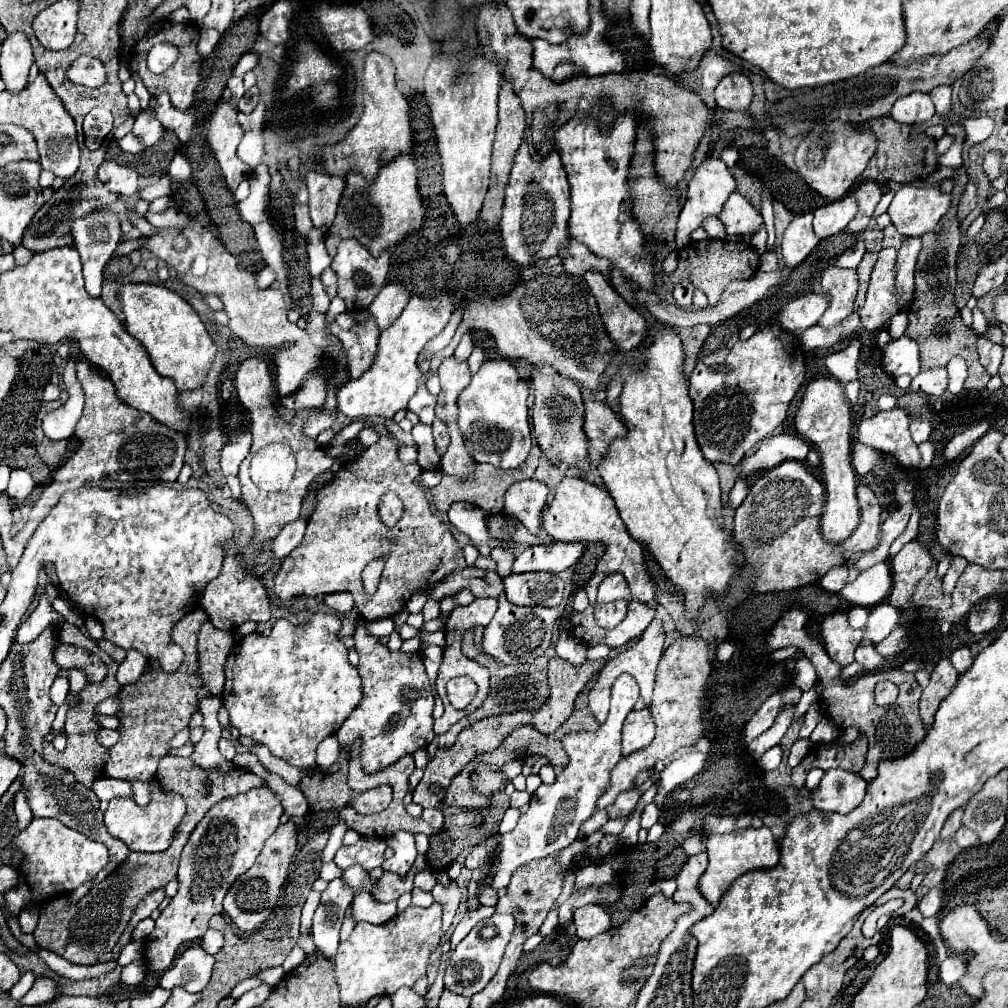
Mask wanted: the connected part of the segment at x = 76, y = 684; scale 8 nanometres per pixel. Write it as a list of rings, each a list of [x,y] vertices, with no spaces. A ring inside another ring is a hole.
[[[61,669],[59,671],[61,675],[65,673],[67,677],[69,677],[69,685],[71,685],[71,693],[79,693],[85,685],[87,685],[87,679],[85,679],[85,675],[83,675],[83,671],[79,671],[79,669]]]

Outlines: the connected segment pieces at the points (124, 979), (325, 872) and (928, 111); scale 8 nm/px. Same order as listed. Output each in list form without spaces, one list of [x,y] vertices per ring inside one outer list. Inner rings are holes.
[[[141,959],[131,962],[122,969],[121,982],[129,986],[141,984],[148,972],[146,962]]]
[[[329,861],[329,863],[323,863],[323,867],[321,867],[321,879],[325,879],[325,881],[333,881],[335,877],[341,877],[341,869],[333,863],[333,861]]]
[[[919,91],[897,99],[893,109],[891,109],[891,117],[895,117],[895,121],[907,123],[907,125],[925,123],[933,115],[935,115],[935,107],[933,107],[929,95],[919,93]]]

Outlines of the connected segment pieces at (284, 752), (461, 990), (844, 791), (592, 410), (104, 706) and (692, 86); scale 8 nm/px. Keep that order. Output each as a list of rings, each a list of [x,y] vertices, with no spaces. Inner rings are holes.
[[[315,613],[305,625],[293,625],[287,619],[279,619],[275,621],[269,637],[249,633],[233,645],[225,659],[225,687],[221,699],[227,705],[233,727],[241,735],[267,745],[275,757],[293,767],[315,767],[317,745],[325,737],[333,735],[361,703],[361,677],[347,661],[347,647],[339,639],[339,629],[341,619],[333,613]]]
[[[495,913],[493,917],[479,921],[453,951],[449,967],[445,971],[445,987],[451,989],[453,993],[467,995],[467,997],[483,991],[485,985],[489,983],[489,979],[497,973],[497,969],[501,965],[503,951],[509,943],[513,927],[515,927],[515,919],[511,919],[511,915],[497,915]]]
[[[827,769],[819,787],[811,789],[811,803],[819,811],[851,813],[865,795],[867,781],[845,769]]]
[[[587,399],[585,401],[585,417],[583,417],[583,429],[589,439],[605,437],[609,443],[615,437],[625,435],[623,423],[617,419],[613,409],[601,401]]]
[[[115,696],[107,698],[96,707],[96,710],[102,715],[115,716],[119,712],[119,703],[117,703],[117,698]]]
[[[713,49],[705,51],[703,57],[699,59],[699,65],[695,71],[685,71],[685,73],[679,73],[679,75],[671,75],[665,71],[665,67],[661,65],[653,65],[649,71],[651,73],[659,73],[659,75],[665,75],[673,81],[677,81],[679,87],[685,87],[693,93],[697,93],[703,103],[715,111],[715,101],[713,101],[713,89],[717,87],[717,83],[725,77],[725,73],[731,73],[731,71],[737,71],[739,67],[735,63],[731,63],[729,59],[721,57],[719,53],[715,53]]]

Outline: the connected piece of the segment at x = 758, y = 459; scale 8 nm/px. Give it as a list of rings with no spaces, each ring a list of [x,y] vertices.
[[[781,433],[781,435],[771,435],[767,437],[761,447],[757,449],[757,453],[753,453],[751,457],[745,457],[739,465],[739,475],[741,477],[749,477],[753,471],[759,469],[771,469],[783,461],[805,461],[809,453],[809,443],[799,437],[799,435],[791,435],[791,433]]]

